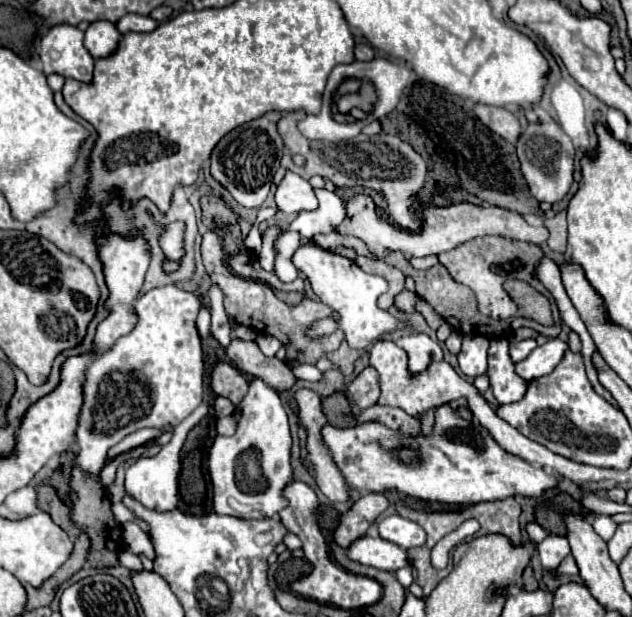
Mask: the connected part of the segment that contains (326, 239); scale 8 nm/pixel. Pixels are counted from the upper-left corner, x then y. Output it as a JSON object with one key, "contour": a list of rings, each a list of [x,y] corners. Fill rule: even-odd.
{"contour":[[[331,232],[331,234],[319,234],[313,238],[321,248],[339,248],[339,246],[345,246],[345,248],[355,248],[359,254],[363,256],[371,256],[371,252],[367,250],[367,246],[363,242],[359,242],[357,238],[351,238],[351,236],[341,236],[337,232]]]}

